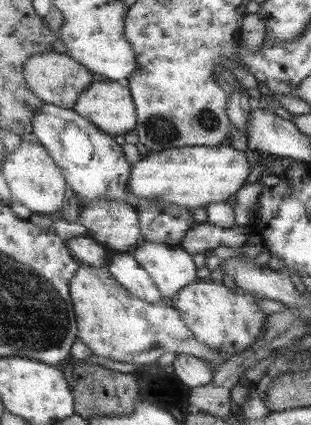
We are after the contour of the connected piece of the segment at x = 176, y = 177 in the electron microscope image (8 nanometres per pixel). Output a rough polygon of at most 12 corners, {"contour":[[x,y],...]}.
{"contour":[[185,146],[144,154],[130,191],[204,208],[244,188],[248,151]]}

